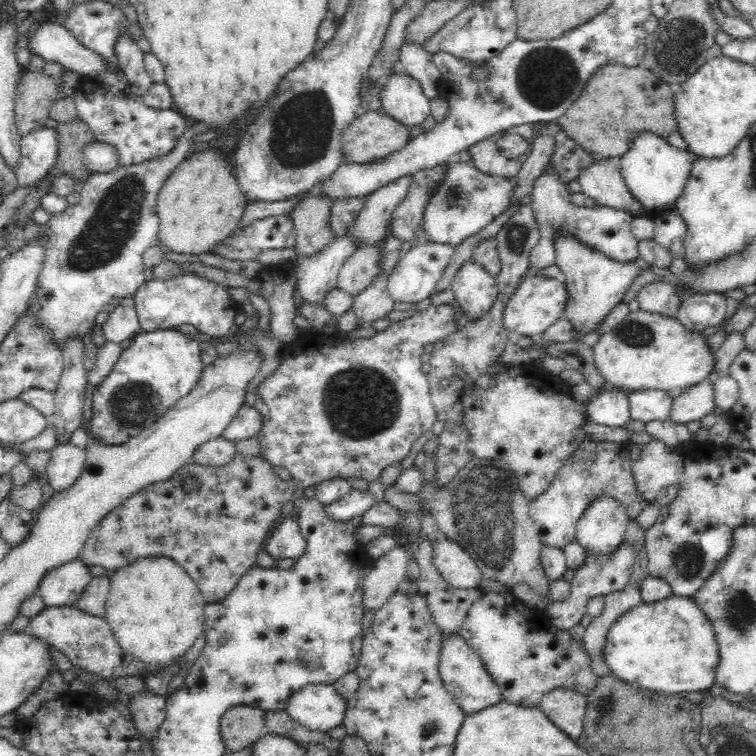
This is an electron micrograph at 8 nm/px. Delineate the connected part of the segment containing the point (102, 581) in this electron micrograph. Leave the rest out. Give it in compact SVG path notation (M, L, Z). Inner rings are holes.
M110 575L93 576L84 592L75 600L74 606L90 616L105 615L105 602L110 592Z

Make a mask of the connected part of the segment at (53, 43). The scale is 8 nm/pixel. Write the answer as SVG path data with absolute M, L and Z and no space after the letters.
M48 21L41 24L29 38L28 46L31 53L38 53L47 63L60 64L81 76L94 76L111 70L105 56L80 43L62 23Z

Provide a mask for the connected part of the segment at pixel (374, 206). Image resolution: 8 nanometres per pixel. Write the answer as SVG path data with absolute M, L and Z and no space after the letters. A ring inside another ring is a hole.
M412 173L385 184L365 196L362 210L348 227L350 235L358 239L358 245L378 244L387 234L394 210L406 198L412 184Z

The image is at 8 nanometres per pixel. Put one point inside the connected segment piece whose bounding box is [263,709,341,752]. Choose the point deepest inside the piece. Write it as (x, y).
(276, 721)

